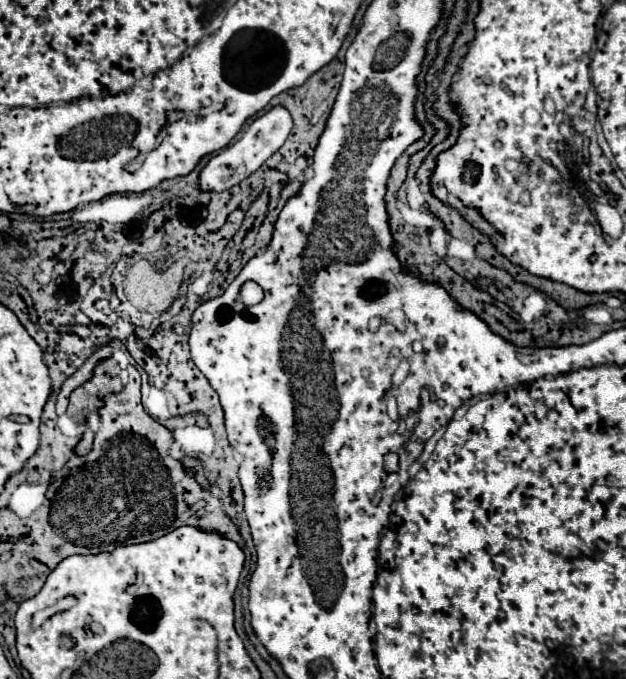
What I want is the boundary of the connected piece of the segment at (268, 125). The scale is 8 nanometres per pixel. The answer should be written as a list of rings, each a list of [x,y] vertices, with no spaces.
[[[282,105],[272,107],[262,117],[254,119],[238,141],[234,141],[232,145],[228,145],[226,149],[222,149],[216,157],[212,157],[208,161],[208,165],[200,173],[200,187],[204,191],[226,191],[226,189],[238,185],[240,181],[248,179],[270,155],[274,155],[284,145],[290,131],[292,131],[292,117],[290,117],[288,109]]]

